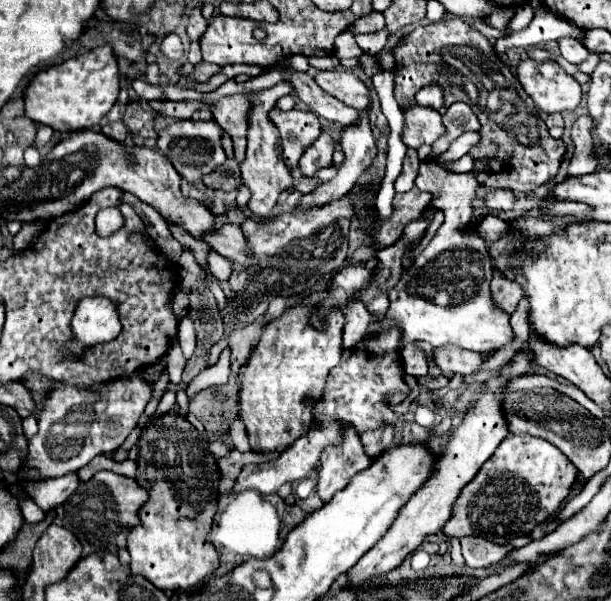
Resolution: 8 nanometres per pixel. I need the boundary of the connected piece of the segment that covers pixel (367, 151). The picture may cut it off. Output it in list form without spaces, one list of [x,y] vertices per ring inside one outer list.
[[[362,110],[362,112],[360,112],[358,124],[344,128],[344,134],[342,134],[342,138],[340,138],[340,146],[342,146],[342,150],[344,150],[344,154],[346,154],[346,160],[344,160],[344,164],[340,166],[336,178],[332,178],[330,182],[322,184],[322,186],[316,188],[312,194],[304,194],[302,200],[300,200],[300,204],[298,204],[300,208],[306,210],[306,208],[312,208],[312,206],[322,206],[322,204],[326,204],[326,202],[330,202],[330,200],[342,198],[344,194],[348,194],[348,192],[354,190],[354,186],[358,184],[360,176],[370,168],[370,164],[372,164],[374,158],[376,158],[376,140],[374,140],[374,136],[372,136],[370,120],[368,120],[368,110]]]

